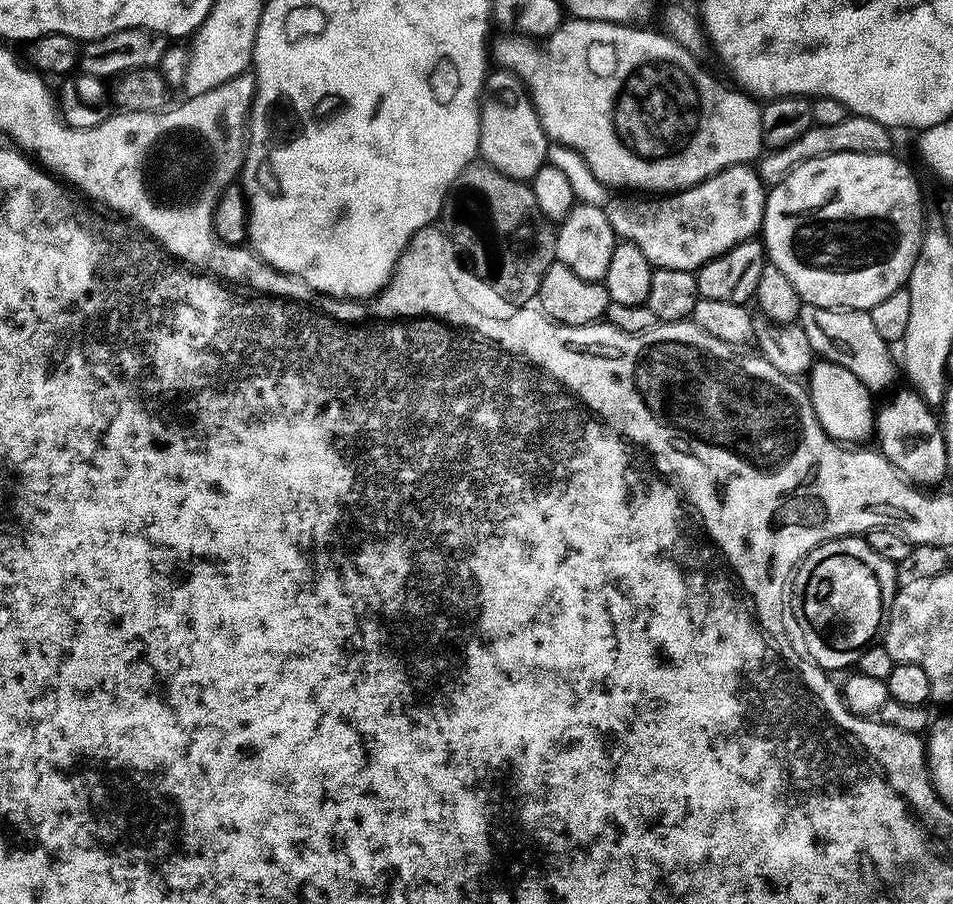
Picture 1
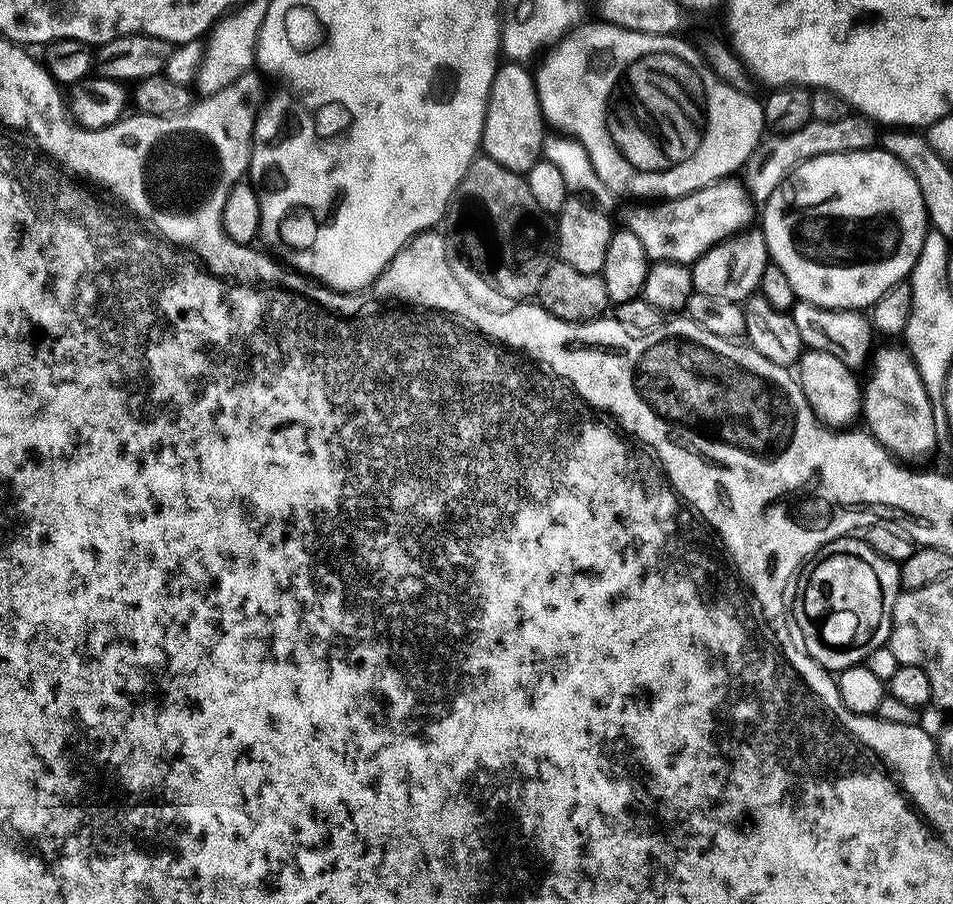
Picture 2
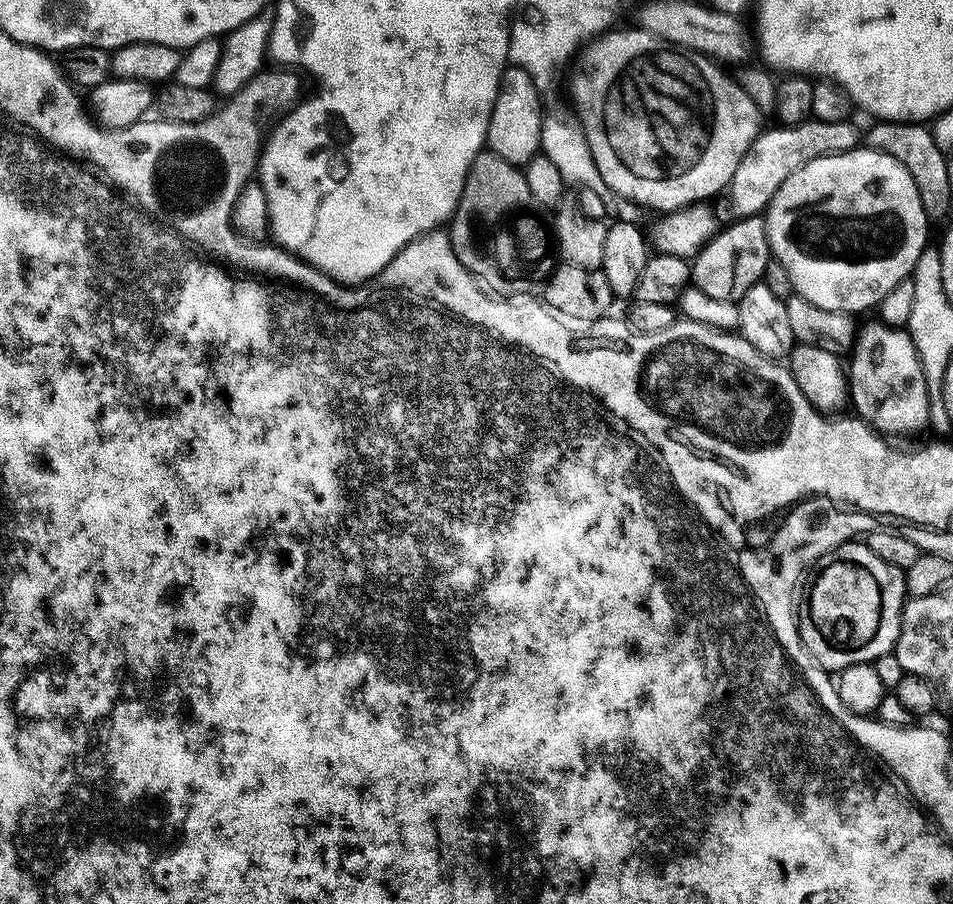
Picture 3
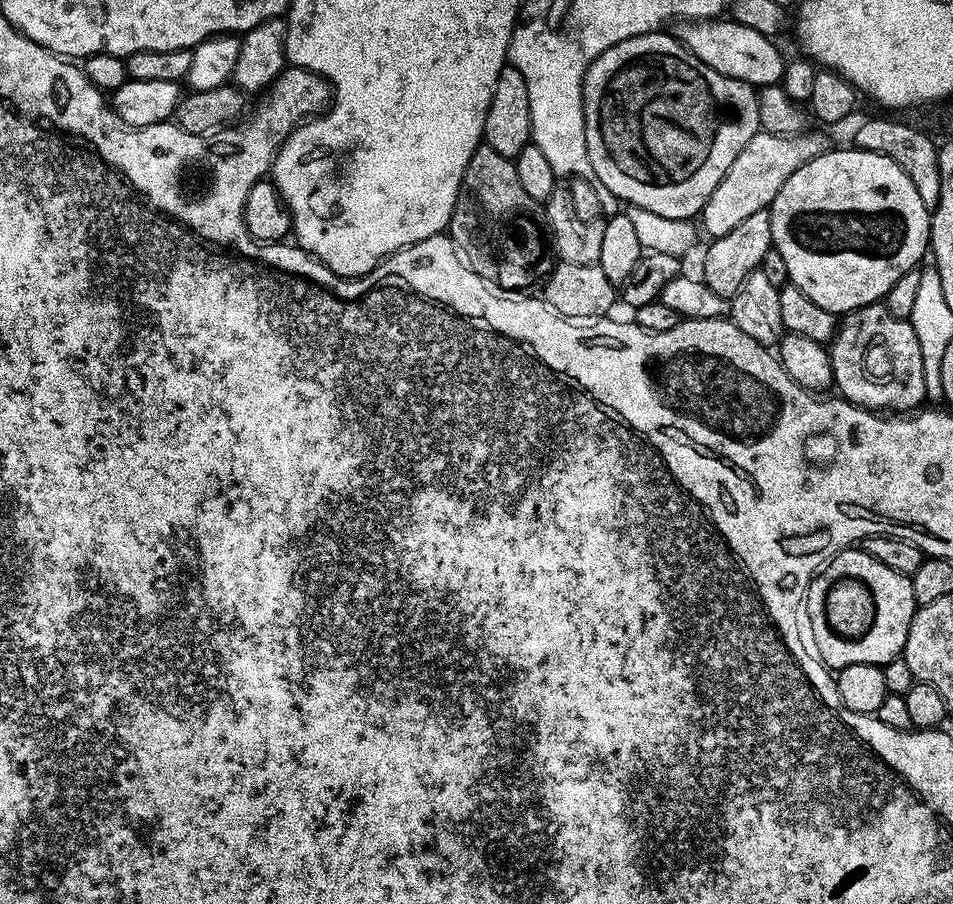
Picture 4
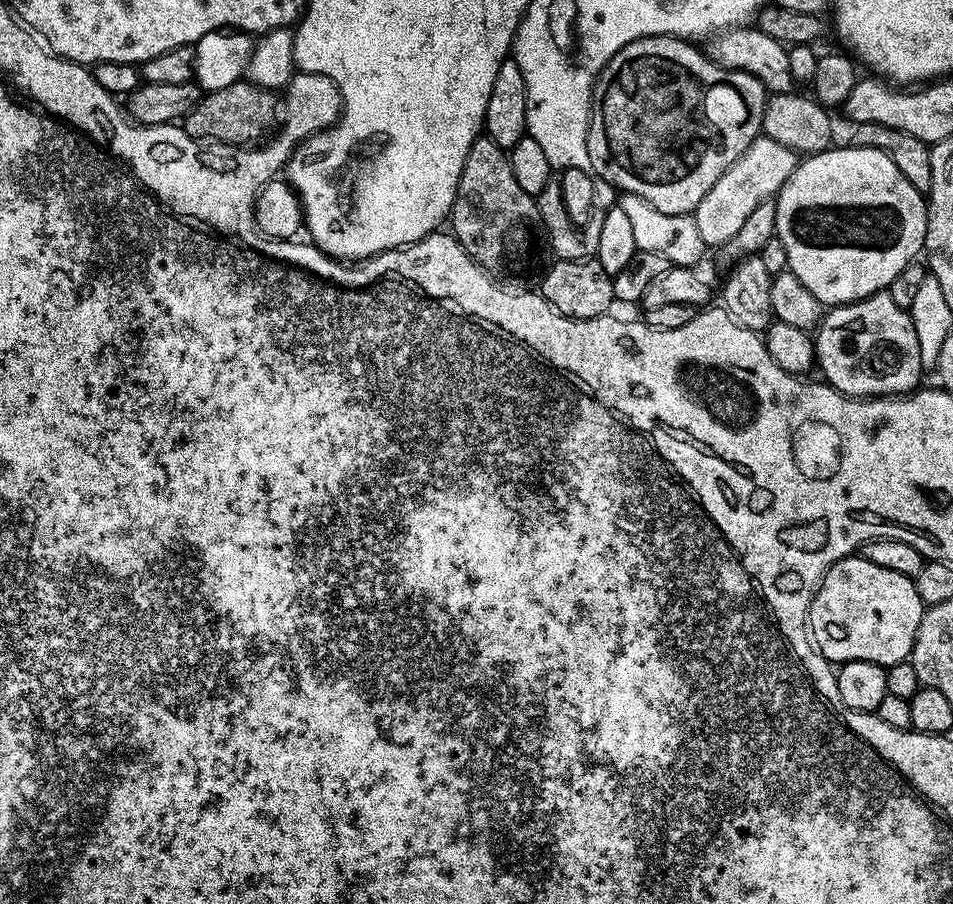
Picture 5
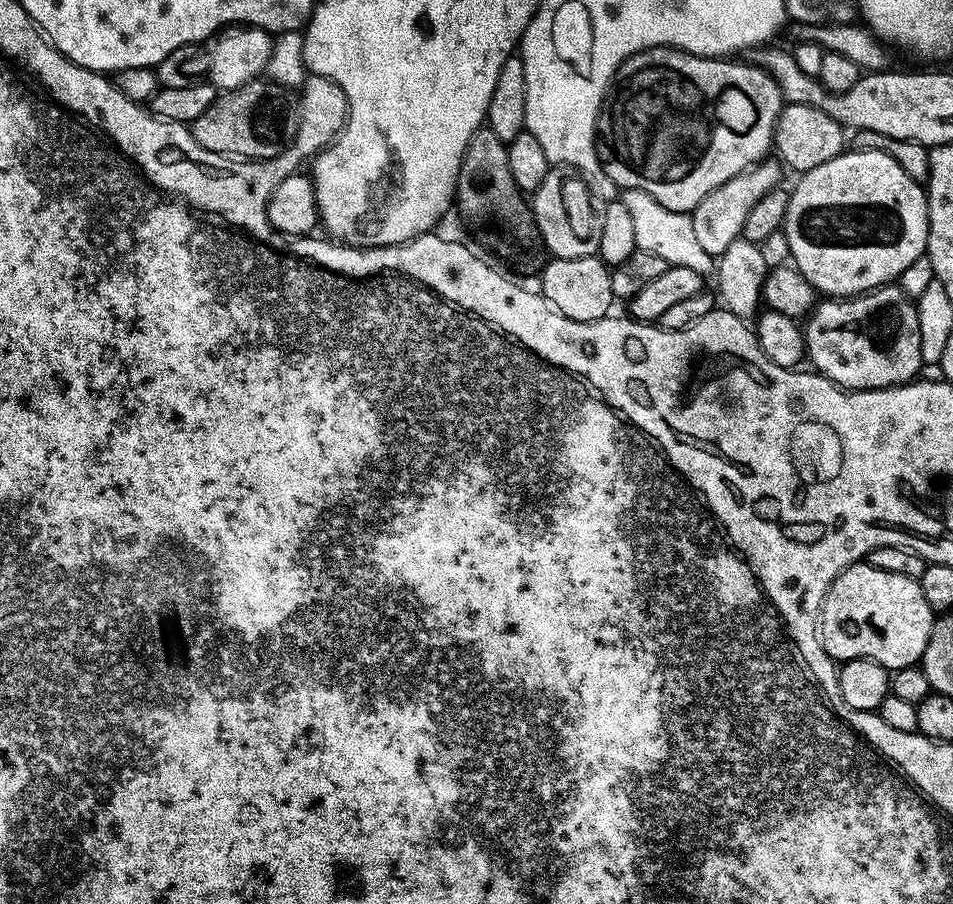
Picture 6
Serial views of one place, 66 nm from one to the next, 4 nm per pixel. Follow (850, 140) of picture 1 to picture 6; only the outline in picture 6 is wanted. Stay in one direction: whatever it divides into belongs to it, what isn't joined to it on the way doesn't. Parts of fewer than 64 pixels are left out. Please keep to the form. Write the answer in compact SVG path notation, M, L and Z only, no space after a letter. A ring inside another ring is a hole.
M765 158L760 163L747 168L745 172L739 172L737 176L730 178L730 182L722 182L718 190L710 190L710 194L706 194L702 202L698 202L698 206L692 209L690 215L695 236L698 237L699 245L706 250L707 254L719 258L730 246L730 242L743 237L746 218L750 215L750 210L754 210L762 194L766 194L781 183L780 172L782 173L781 165L775 159Z

